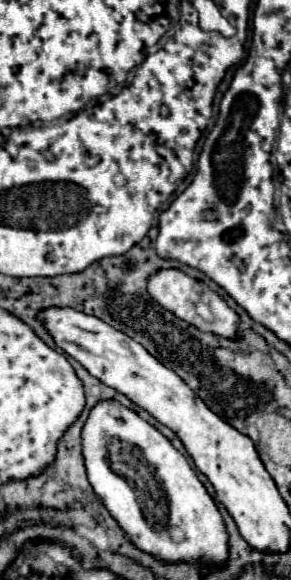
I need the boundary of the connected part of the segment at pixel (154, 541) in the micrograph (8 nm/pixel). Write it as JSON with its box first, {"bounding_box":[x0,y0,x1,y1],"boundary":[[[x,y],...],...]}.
{"bounding_box":[82,400,228,562],"boundary":[[[100,400],[82,426],[82,456],[88,480],[112,518],[128,534],[132,544],[166,562],[224,562],[228,556],[228,534],[222,516],[198,480],[186,458],[152,424],[118,400]]]}

